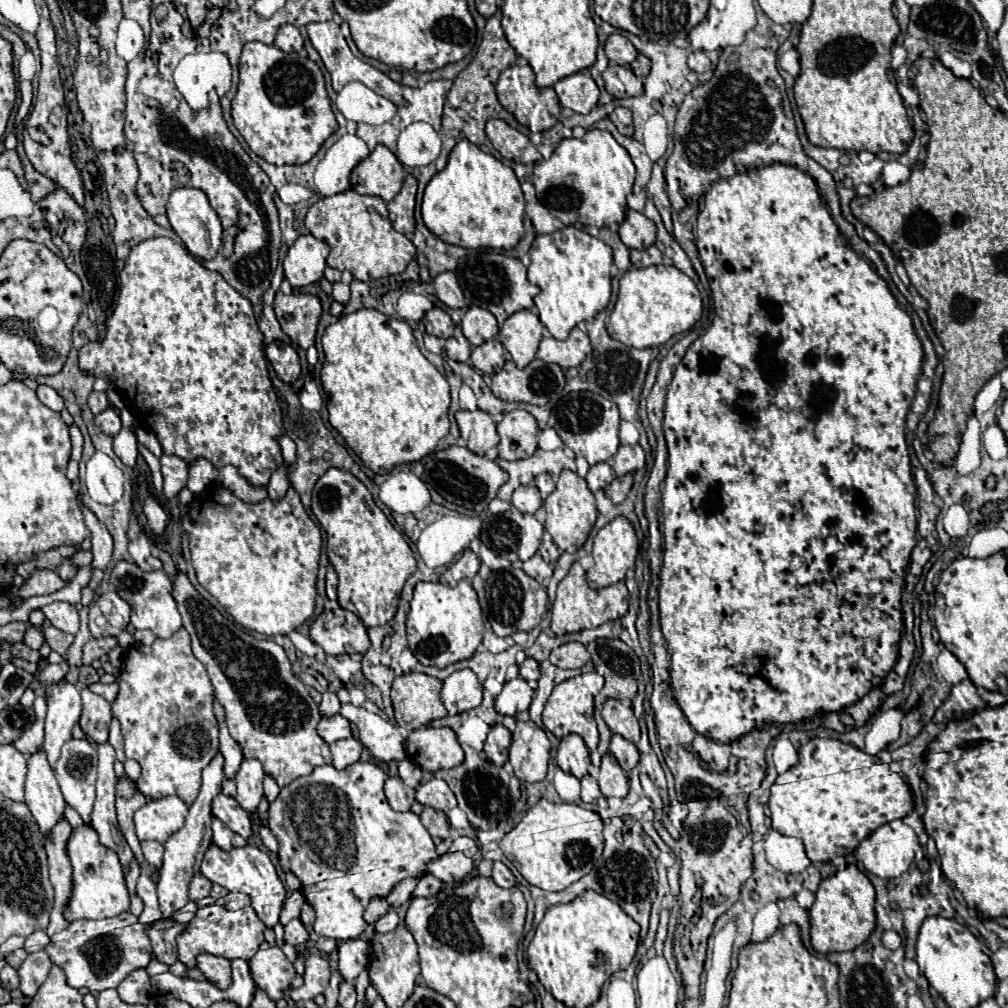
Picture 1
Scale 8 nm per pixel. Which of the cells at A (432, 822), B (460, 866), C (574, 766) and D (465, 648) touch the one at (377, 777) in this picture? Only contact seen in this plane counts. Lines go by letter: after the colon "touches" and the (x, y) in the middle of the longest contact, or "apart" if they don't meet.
A: touches (426, 828)
B: touches (429, 862)
C: apart
D: apart

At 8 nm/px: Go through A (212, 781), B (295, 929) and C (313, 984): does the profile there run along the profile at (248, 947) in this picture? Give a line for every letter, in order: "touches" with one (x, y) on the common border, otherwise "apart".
A: touches (182, 907)
B: apart
C: apart

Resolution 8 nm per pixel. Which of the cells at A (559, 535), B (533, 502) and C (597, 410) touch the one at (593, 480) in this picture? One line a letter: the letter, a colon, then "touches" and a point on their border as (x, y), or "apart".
A: touches (588, 486)
B: apart
C: touches (598, 462)

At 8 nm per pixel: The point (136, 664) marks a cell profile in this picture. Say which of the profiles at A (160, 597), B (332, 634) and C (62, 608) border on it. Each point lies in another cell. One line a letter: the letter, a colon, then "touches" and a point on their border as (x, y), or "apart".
A: touches (171, 635)
B: apart
C: apart

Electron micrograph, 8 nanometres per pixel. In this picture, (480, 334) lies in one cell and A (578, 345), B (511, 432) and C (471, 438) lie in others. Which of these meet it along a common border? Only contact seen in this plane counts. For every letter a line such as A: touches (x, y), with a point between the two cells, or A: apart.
A: apart
B: apart
C: apart

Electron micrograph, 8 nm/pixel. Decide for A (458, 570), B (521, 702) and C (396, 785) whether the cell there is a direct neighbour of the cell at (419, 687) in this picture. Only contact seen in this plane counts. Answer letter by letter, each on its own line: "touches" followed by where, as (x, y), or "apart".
A: apart
B: apart
C: apart

